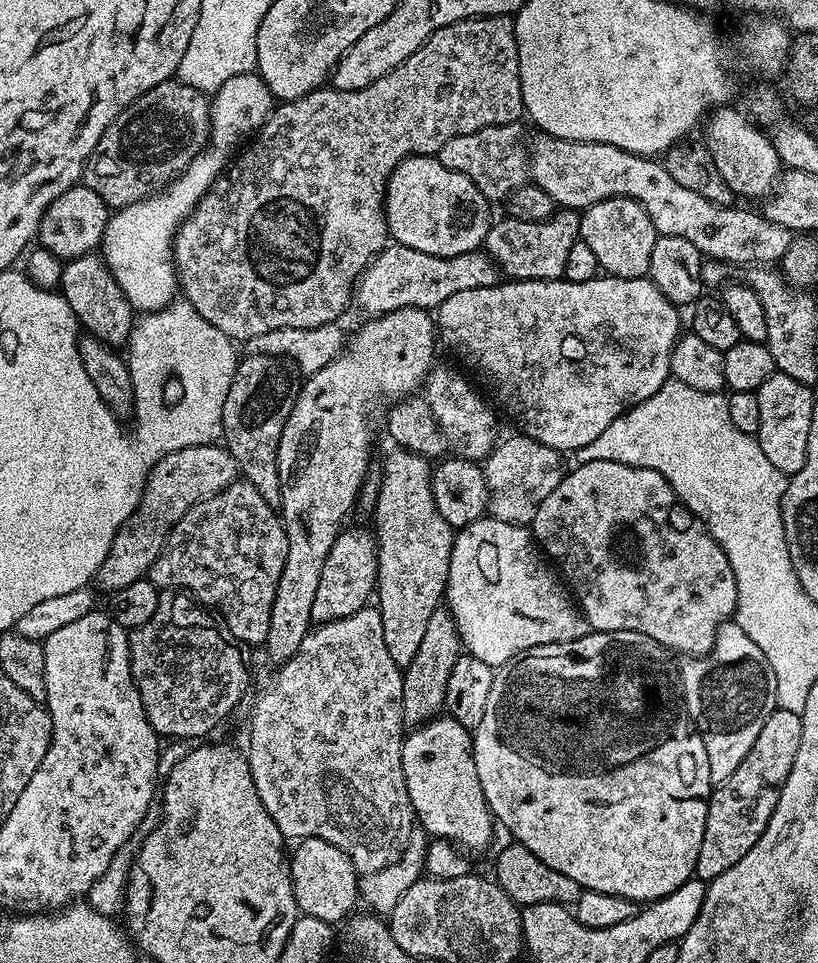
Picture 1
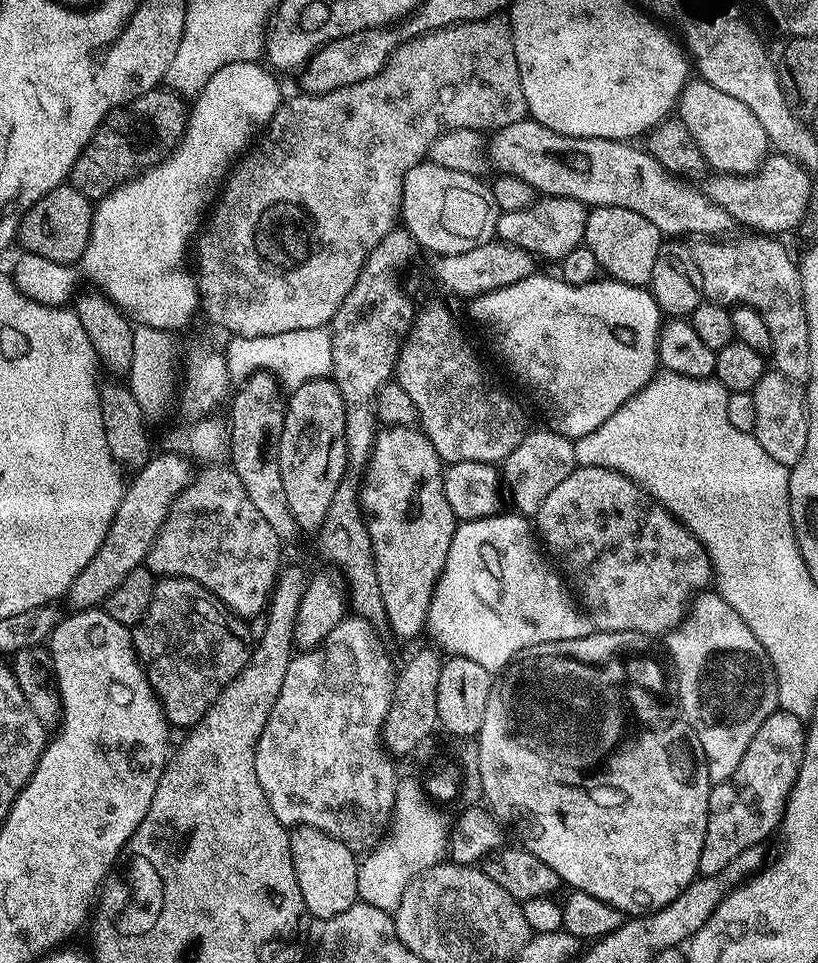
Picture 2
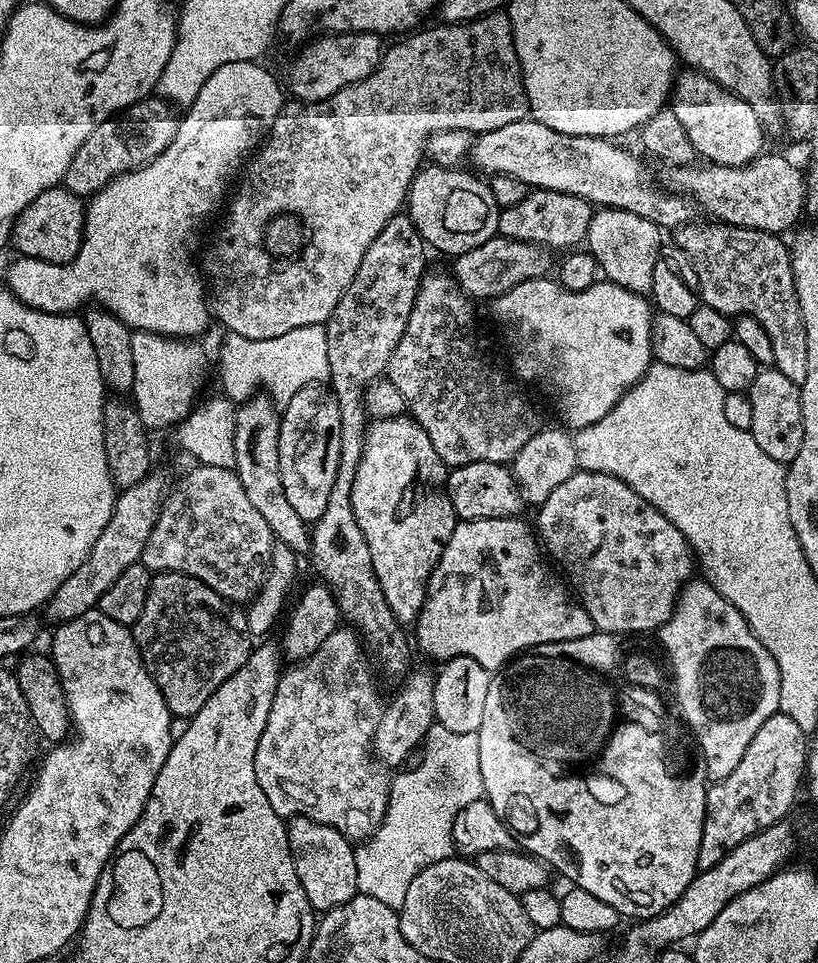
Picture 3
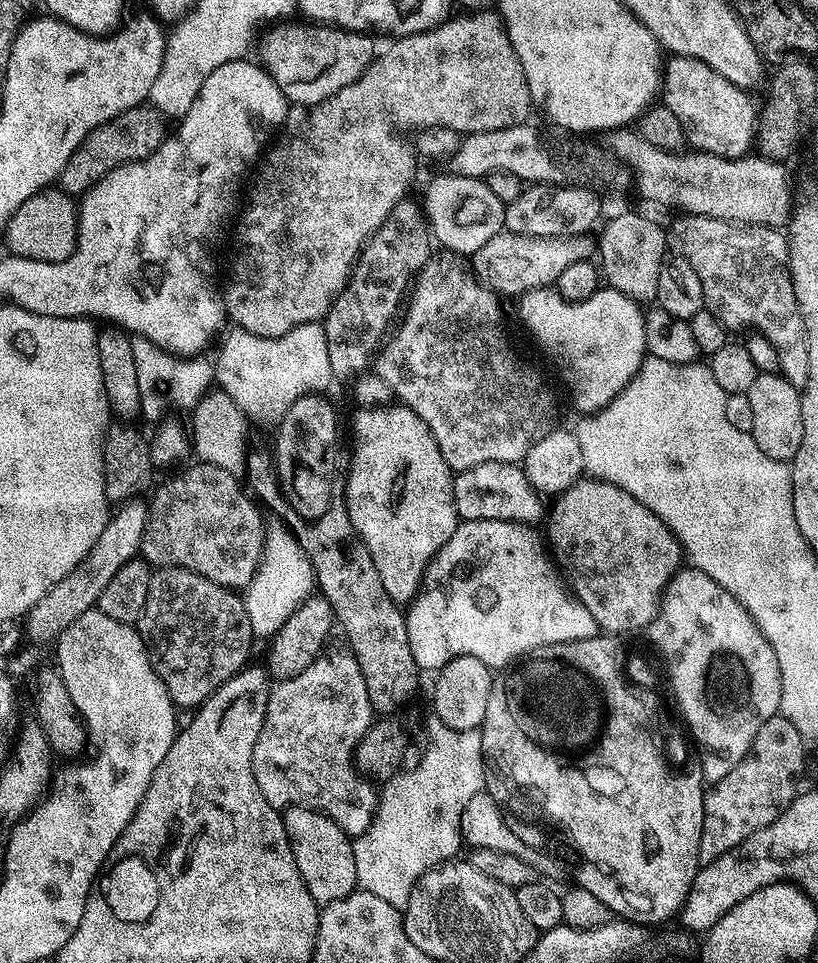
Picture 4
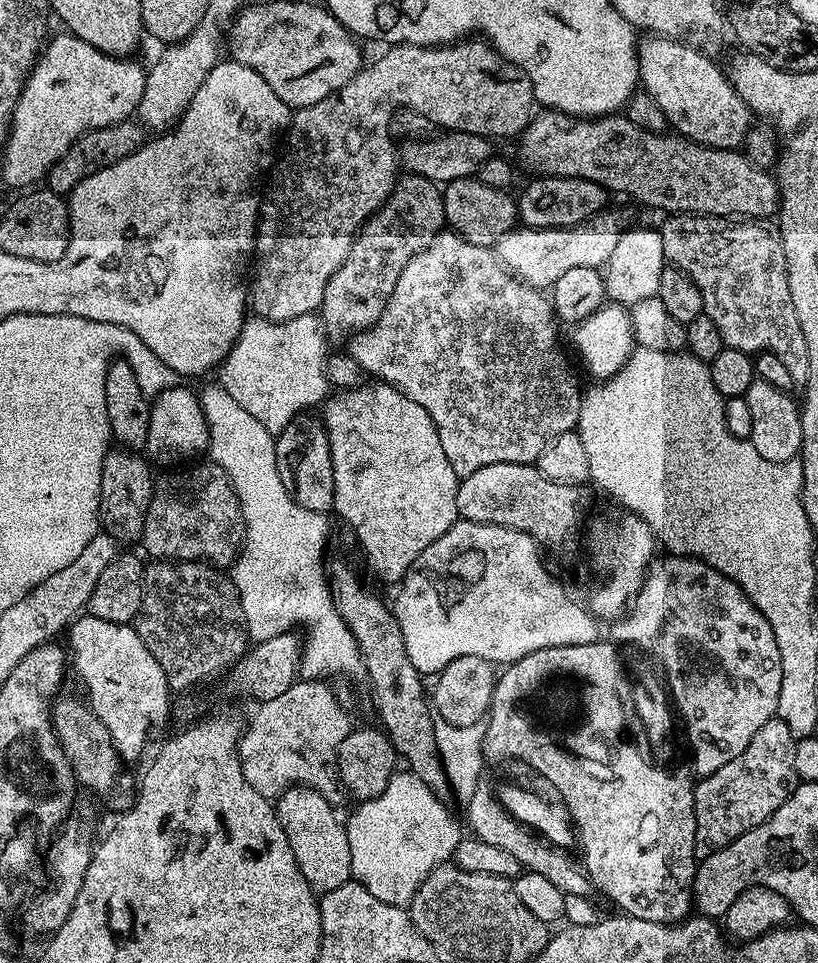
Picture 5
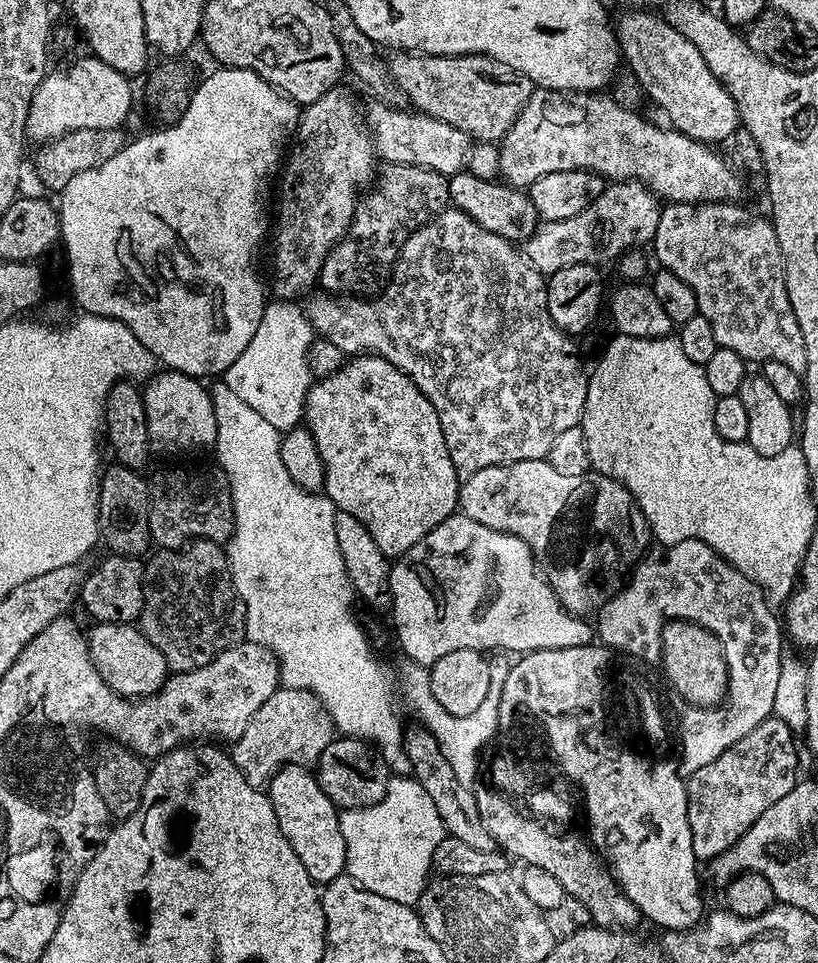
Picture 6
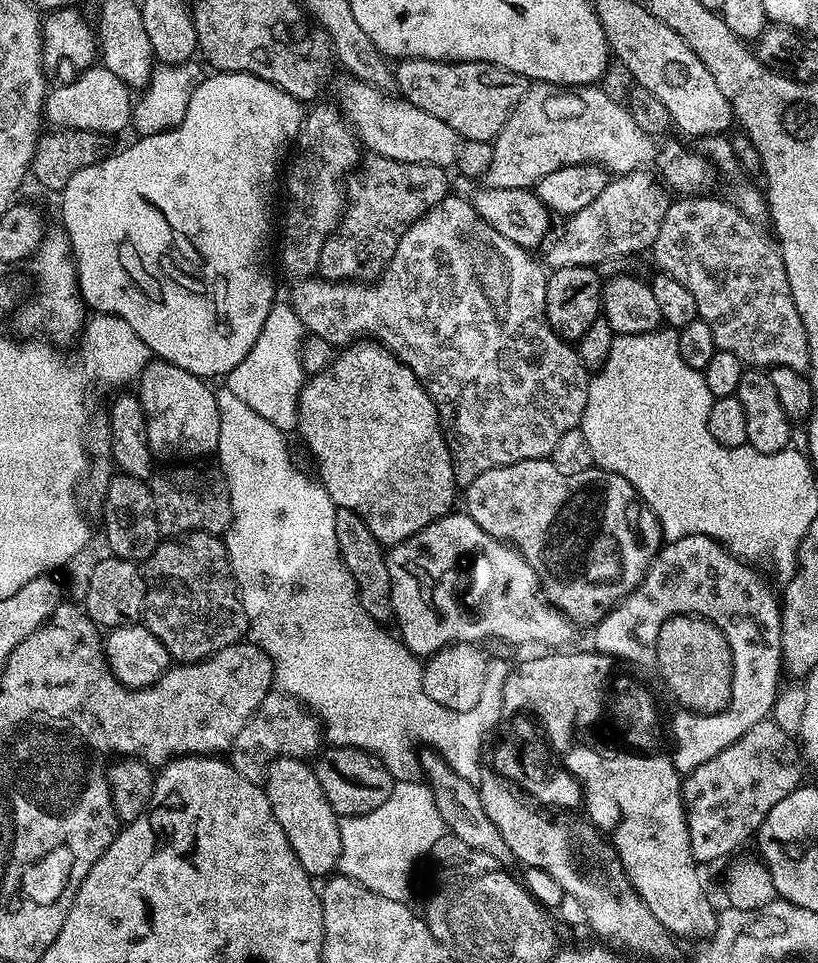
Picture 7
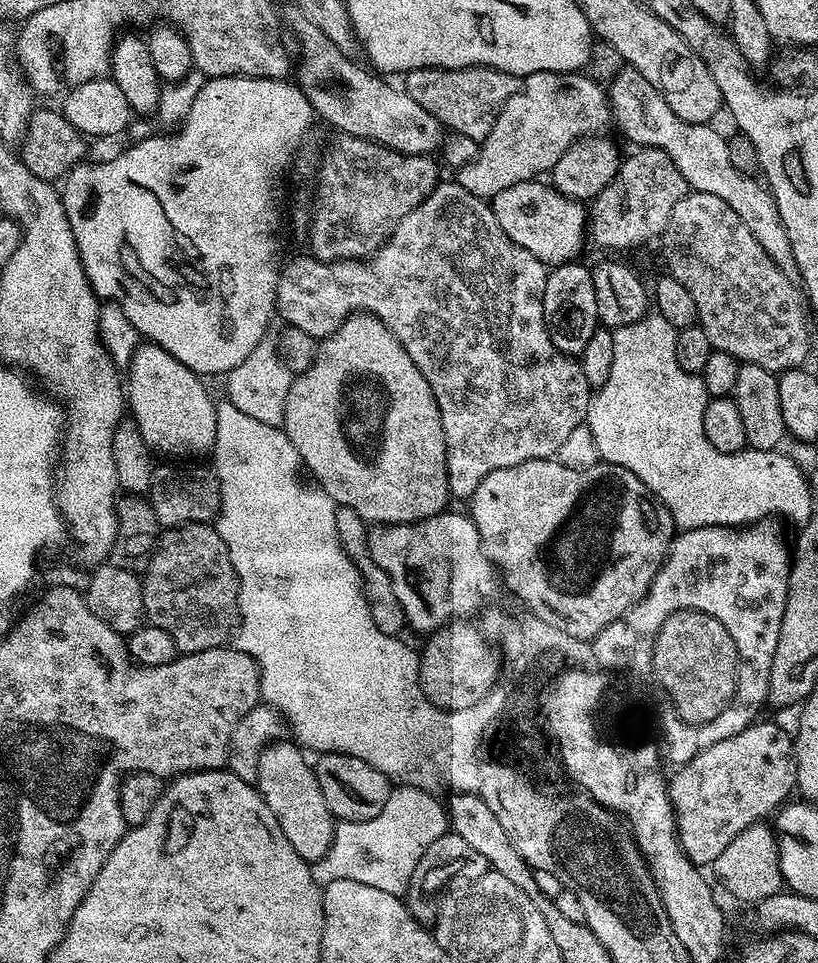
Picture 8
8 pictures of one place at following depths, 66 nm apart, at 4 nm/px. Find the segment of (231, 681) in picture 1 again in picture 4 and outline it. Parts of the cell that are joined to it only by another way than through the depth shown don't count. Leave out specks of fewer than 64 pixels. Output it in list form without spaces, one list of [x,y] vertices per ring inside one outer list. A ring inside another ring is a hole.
[[[157,568],[153,571],[138,631],[148,647],[150,662],[162,678],[173,704],[187,710],[209,700],[231,676],[245,667],[254,643],[243,599],[233,589],[218,586],[210,582],[210,578],[202,578],[202,574],[194,574],[185,568]]]

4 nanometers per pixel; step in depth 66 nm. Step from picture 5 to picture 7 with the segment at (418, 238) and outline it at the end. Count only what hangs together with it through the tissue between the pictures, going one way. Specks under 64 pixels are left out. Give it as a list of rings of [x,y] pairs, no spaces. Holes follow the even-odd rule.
[[[375,154],[365,157],[347,173],[342,219],[320,251],[318,272],[325,280],[375,281],[388,267],[405,230],[450,192],[449,173],[438,166],[403,164]]]

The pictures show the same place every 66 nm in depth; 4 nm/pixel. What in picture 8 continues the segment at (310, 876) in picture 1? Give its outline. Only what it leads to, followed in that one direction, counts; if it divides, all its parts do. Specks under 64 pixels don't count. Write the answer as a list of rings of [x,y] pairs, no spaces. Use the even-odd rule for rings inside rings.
[[[281,738],[262,750],[255,785],[266,806],[270,806],[270,814],[278,818],[278,826],[282,826],[282,834],[286,834],[290,846],[298,850],[302,859],[313,862],[324,858],[330,850],[336,824],[332,811],[326,806],[326,798],[322,798],[315,767],[295,743],[286,741]]]

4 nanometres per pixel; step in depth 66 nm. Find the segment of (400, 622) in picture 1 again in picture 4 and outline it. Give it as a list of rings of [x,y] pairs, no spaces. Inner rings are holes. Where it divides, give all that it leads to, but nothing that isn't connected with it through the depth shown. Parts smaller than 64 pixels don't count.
[[[393,402],[378,408],[357,407],[355,411],[356,417],[352,420],[352,461],[348,464],[348,481],[344,480],[342,484],[346,510],[349,511],[355,535],[373,558],[383,589],[392,600],[408,602],[420,588],[424,565],[456,529],[458,517],[452,489],[454,473],[446,458],[442,458],[442,450],[438,450],[438,442],[434,442],[430,426],[426,426],[414,410]]]

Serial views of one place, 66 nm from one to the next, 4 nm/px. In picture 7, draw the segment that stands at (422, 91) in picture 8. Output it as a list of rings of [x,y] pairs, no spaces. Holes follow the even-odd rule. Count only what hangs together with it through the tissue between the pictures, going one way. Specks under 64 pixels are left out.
[[[402,60],[395,65],[394,71],[403,99],[426,110],[426,114],[434,114],[434,118],[442,118],[446,126],[450,126],[465,140],[495,140],[506,118],[510,118],[517,104],[527,96],[530,87],[526,77],[490,62],[449,64],[447,60]]]

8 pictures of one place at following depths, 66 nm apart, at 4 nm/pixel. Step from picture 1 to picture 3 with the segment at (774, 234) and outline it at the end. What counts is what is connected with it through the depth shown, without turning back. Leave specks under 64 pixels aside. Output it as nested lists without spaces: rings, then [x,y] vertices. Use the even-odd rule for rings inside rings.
[[[525,118],[498,130],[481,132],[471,141],[471,167],[477,173],[510,174],[529,189],[545,188],[574,194],[593,206],[630,211],[649,219],[661,230],[684,227],[693,219],[693,201],[652,181],[648,168],[632,152],[603,136],[571,136],[550,130],[542,122]]]

